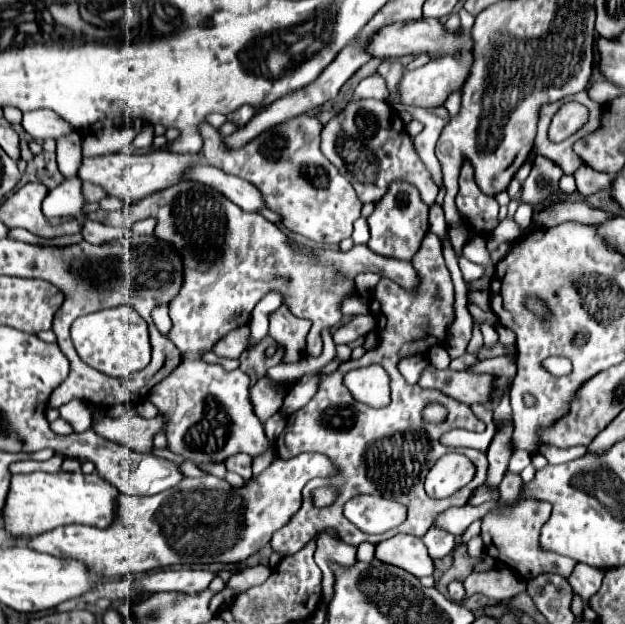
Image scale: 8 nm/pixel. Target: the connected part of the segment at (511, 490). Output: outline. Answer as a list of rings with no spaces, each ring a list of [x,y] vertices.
[[[506,472],[502,482],[500,482],[500,512],[490,512],[488,518],[484,518],[482,522],[482,540],[486,546],[486,552],[496,558],[498,562],[504,562],[506,566],[510,566],[518,576],[522,576],[524,580],[528,578],[536,578],[538,574],[558,574],[562,578],[570,578],[570,572],[574,570],[576,562],[566,558],[566,556],[556,556],[556,558],[546,558],[540,552],[538,546],[538,532],[544,526],[544,522],[550,518],[550,506],[548,502],[537,500],[521,500],[519,495],[524,482],[519,474]]]

